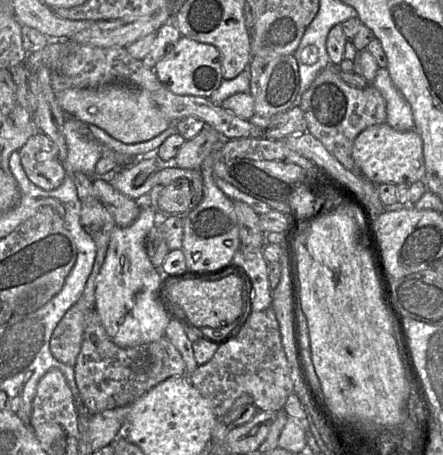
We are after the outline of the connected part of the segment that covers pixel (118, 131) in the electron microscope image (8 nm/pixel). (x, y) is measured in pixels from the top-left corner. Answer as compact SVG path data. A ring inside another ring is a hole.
M123 83L99 88L71 88L56 92L55 96L67 115L94 124L125 144L148 141L174 124L161 113L148 92Z

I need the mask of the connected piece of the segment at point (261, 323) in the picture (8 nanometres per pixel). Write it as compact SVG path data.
M272 306L259 312L251 310L238 335L218 346L213 358L199 365L189 381L210 402L217 417L227 414L234 401L243 394L253 397L258 411L282 410L288 396L294 392L294 386Z

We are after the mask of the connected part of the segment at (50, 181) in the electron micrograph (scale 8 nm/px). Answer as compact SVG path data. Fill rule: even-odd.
M37 132L19 150L21 165L39 188L50 191L58 188L66 172L58 158L56 144L43 132Z

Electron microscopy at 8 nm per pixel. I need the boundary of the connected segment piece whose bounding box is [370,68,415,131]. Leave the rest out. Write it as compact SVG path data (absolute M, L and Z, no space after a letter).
M379 68L370 84L380 91L386 101L386 123L398 131L415 129L411 106L394 85L387 68Z

